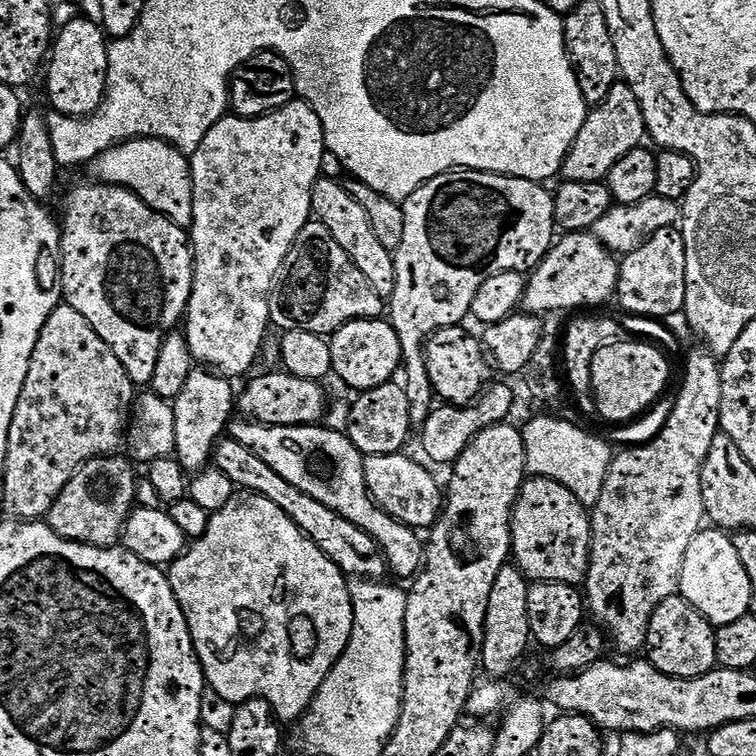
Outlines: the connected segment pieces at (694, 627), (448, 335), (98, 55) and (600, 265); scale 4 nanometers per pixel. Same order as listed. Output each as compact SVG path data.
M677 594L666 598L656 607L648 623L646 659L667 676L683 680L705 676L717 667L716 628L701 612L694 610L684 596Z
M464 326L440 328L428 338L424 350L433 393L445 404L473 403L493 379L494 368L486 355L484 344L477 337L475 340L466 329Z
M80 19L84 20L72 20L61 32L59 29L55 33L46 72L48 68L48 100L53 104L51 107L63 115L81 117L96 112L103 102L110 40L95 19Z
M588 230L569 231L562 236L527 277L522 304L529 313L560 312L563 308L584 310L587 304L604 304L616 296L620 266L611 249Z

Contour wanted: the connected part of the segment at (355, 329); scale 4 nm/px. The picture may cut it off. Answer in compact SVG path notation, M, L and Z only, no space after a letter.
M387 319L352 320L337 332L331 333L332 370L335 379L340 379L348 388L356 388L357 393L369 392L389 383L392 376L401 371L404 355L398 342L398 334Z

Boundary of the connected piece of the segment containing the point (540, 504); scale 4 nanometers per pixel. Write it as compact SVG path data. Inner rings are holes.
M545 476L525 479L512 511L512 554L516 567L532 582L553 580L556 584L580 586L587 581L592 553L592 518L589 509L566 486Z

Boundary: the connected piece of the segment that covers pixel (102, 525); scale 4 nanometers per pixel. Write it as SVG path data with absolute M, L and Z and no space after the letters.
M124 454L95 456L75 472L49 510L46 523L63 540L114 548L121 543L122 529L136 500L136 472L133 461Z

